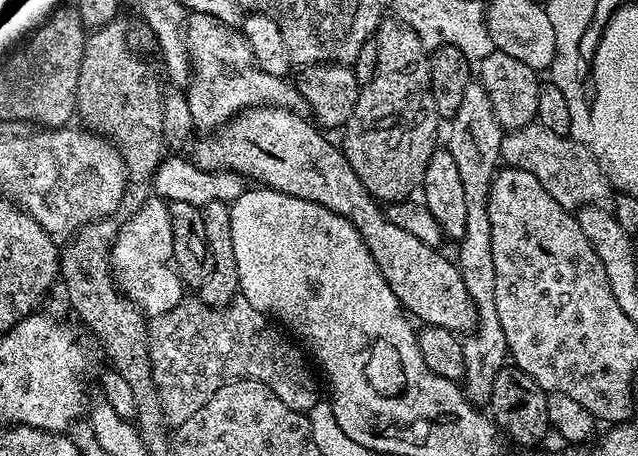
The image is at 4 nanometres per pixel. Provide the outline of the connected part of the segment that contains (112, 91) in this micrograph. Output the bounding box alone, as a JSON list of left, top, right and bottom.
[77,18,164,213]

